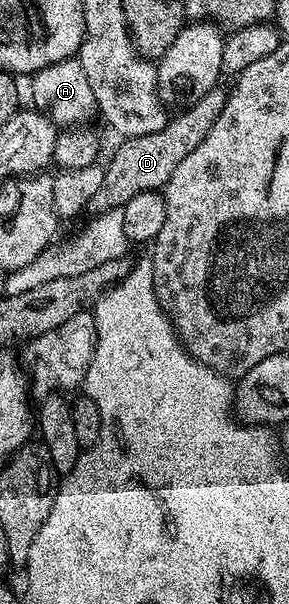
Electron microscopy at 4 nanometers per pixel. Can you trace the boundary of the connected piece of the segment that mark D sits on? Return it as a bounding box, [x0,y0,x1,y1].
[90,88,228,212]

